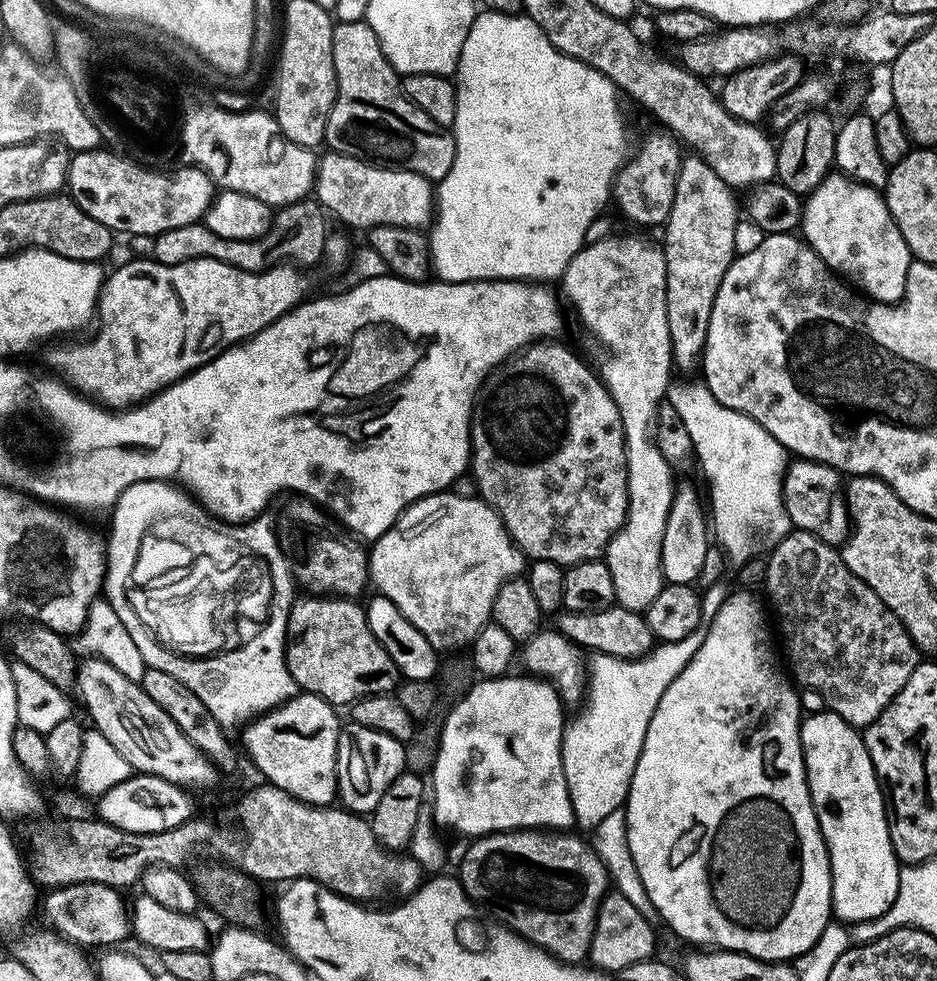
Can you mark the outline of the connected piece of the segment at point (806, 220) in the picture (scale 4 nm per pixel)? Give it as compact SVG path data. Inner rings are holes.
M839 170L825 176L822 183L813 192L807 193L803 201L802 236L837 277L855 286L865 297L871 298L877 304L898 304L904 299L906 274L913 258L883 195L869 184L860 184Z

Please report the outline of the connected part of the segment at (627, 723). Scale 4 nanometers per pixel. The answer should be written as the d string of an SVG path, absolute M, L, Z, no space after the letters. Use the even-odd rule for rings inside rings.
M697 630L691 632L686 638L682 638L678 642L670 642L669 644L660 642L653 647L652 651L646 656L640 657L639 660L620 660L616 656L601 656L599 654L591 657L592 661L586 664L586 699L583 701L584 709L577 714L576 717L567 721L564 729L564 741L562 742L562 766L564 767L564 773L566 774L566 786L568 787L568 793L570 794L570 802L572 803L572 818L575 827L578 829L586 828L586 830L592 830L600 822L605 819L614 810L624 808L628 799L628 791L630 790L630 782L632 781L632 775L636 769L636 763L640 757L640 751L644 745L644 739L646 738L646 730L650 726L650 718L654 714L654 710L658 706L658 702L662 698L662 694L670 686L670 682L674 682L674 678L678 678L678 674L682 674L682 670L688 665L694 658L694 654L698 650L698 646L702 646L704 641L704 632Z

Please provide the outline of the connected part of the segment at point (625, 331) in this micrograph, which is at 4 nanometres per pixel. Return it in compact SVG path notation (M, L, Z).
M608 236L605 240L594 240L585 243L584 247L580 249L580 253L570 262L570 266L564 271L562 285L564 284L564 292L568 295L569 302L576 307L576 312L580 315L581 322L608 347L609 356L608 361L604 364L602 379L604 385L608 387L608 393L612 395L614 402L618 406L620 417L622 418L622 426L624 427L624 448L628 451L628 516L624 519L622 527L614 534L612 541L608 543L608 547L604 549L602 559L608 565L610 578L614 582L615 603L619 607L631 612L644 614L647 613L650 602L654 602L654 598L658 598L658 594L664 589L666 583L664 571L662 570L662 538L666 534L666 518L670 512L674 495L672 468L668 465L667 458L660 453L659 446L652 441L652 423L656 420L656 407L659 406L660 400L662 404L662 401L667 397L668 385L673 379L672 372L674 373L670 326L666 323L666 258L664 257L663 247L659 243L651 244L650 241L643 240L640 236Z

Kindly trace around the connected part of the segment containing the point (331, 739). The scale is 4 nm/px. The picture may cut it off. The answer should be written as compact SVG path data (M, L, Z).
M301 691L299 694L273 708L262 716L256 717L243 729L244 748L248 751L250 759L256 763L258 771L264 775L263 779L276 788L286 790L294 799L301 800L304 804L328 806L337 799L336 791L336 751L342 720L336 717L337 709L327 704L321 696L313 692Z

